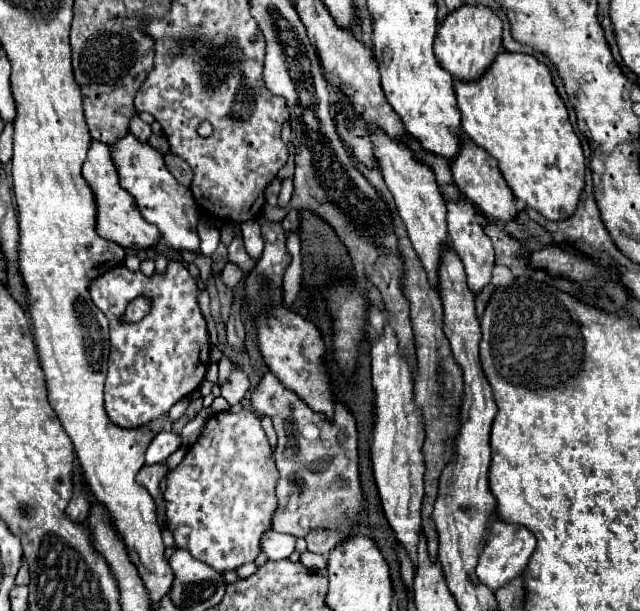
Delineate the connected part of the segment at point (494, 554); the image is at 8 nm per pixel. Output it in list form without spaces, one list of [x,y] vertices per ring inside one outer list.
[[[493,520],[491,530],[489,530],[489,538],[477,558],[477,566],[475,566],[475,574],[479,576],[479,580],[489,586],[493,592],[501,586],[505,586],[505,582],[513,580],[513,576],[519,576],[521,570],[527,566],[533,550],[535,550],[535,538],[533,534],[519,524],[507,524],[501,520]]]

